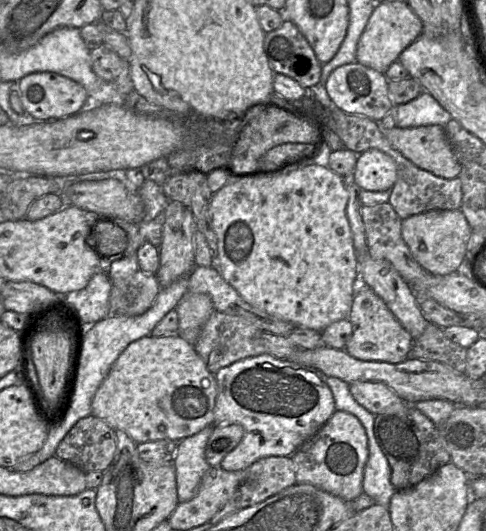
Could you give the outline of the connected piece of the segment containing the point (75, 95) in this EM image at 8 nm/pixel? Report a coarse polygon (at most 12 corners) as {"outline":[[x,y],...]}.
{"outline":[[55,72],[18,81],[24,113],[70,117],[86,105],[79,83]]}

